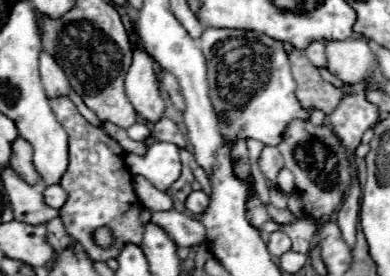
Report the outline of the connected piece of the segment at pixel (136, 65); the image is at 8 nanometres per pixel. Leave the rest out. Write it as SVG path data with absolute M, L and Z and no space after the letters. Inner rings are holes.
M143 48L133 52L133 64L125 78L125 92L139 118L151 124L159 122L165 112L165 104L159 94L155 62Z

